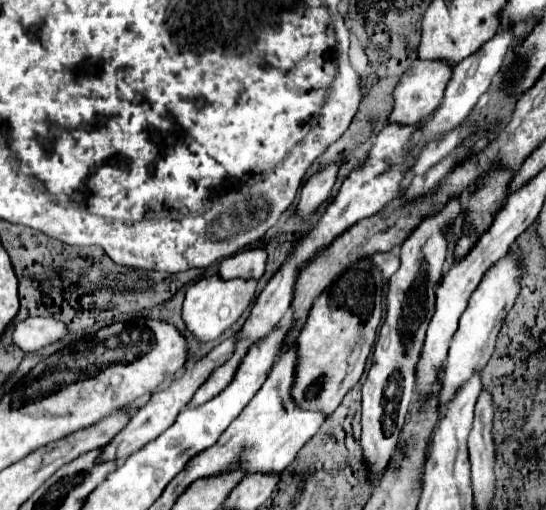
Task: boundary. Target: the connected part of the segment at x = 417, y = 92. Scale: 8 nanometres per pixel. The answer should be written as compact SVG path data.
M442 59L412 61L408 73L402 75L402 79L394 91L394 111L390 115L390 121L392 123L416 123L424 117L428 117L428 113L432 113L440 105L440 101L444 97L444 89L448 85L448 81L452 79L452 73L454 73L454 67L450 61L442 61Z

